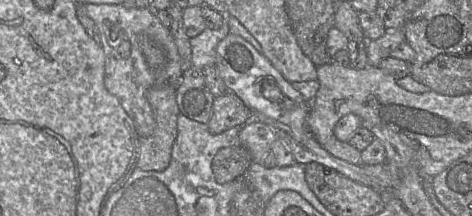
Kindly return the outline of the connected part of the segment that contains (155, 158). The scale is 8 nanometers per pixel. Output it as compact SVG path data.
M154 86L146 92L146 98L153 110L156 127L150 136L140 138L137 167L143 171L161 172L170 164L177 137L180 111L176 86Z

